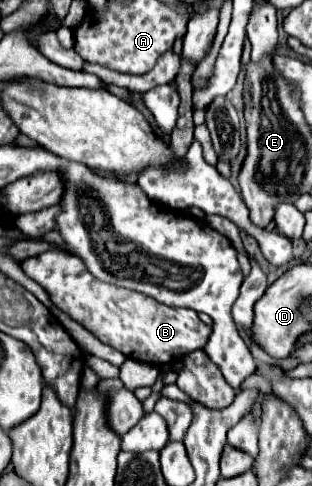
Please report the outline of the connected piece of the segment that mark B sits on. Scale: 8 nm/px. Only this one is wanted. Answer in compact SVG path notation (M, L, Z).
M45 251L23 259L19 265L25 275L47 289L51 301L61 307L61 311L99 337L99 341L115 347L129 359L145 361L157 367L175 363L187 355L187 351L203 349L211 335L211 327L205 325L195 311L167 307L143 293L101 283L99 279L93 279L89 271L85 271L81 259L73 259L73 255L67 255L67 251Z

